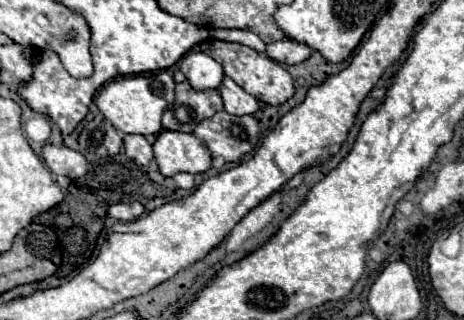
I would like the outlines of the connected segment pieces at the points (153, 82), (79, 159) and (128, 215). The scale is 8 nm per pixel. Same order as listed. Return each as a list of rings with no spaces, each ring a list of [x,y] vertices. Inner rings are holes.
[[[168,71],[130,75],[112,79],[102,87],[96,97],[96,105],[100,113],[122,133],[138,133],[138,135],[158,135],[162,131],[160,119],[162,113],[174,103],[174,79]]]
[[[46,143],[42,147],[42,157],[54,175],[66,175],[70,179],[76,179],[88,173],[86,157],[70,147],[64,147],[64,145],[56,147]]]
[[[134,201],[134,203],[118,203],[118,205],[110,205],[108,215],[114,217],[116,221],[134,221],[134,219],[144,215],[144,207],[138,201]]]

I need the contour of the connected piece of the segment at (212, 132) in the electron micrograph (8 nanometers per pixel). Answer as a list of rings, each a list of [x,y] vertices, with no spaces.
[[[218,111],[214,117],[196,125],[194,135],[204,141],[212,157],[222,157],[226,163],[236,163],[252,151],[260,139],[260,127],[252,115],[228,115]]]

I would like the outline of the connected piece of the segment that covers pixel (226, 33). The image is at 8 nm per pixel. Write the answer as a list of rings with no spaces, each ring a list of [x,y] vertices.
[[[212,29],[210,31],[210,39],[218,39],[218,41],[234,41],[246,47],[252,47],[258,53],[266,51],[264,41],[252,33],[252,31],[242,31],[242,29]]]

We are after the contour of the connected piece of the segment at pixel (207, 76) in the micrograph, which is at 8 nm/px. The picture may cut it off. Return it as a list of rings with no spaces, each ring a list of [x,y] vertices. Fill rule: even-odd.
[[[188,53],[180,59],[180,71],[196,91],[218,89],[224,79],[224,69],[206,53]]]

